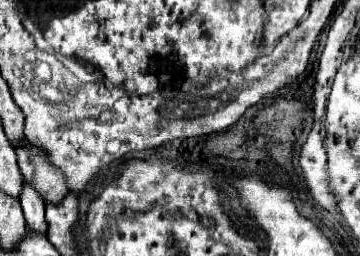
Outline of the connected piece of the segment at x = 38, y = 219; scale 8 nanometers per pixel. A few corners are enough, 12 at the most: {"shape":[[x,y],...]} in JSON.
{"shape":[[24,186],[20,204],[28,230],[46,234],[44,206],[30,186]]}

